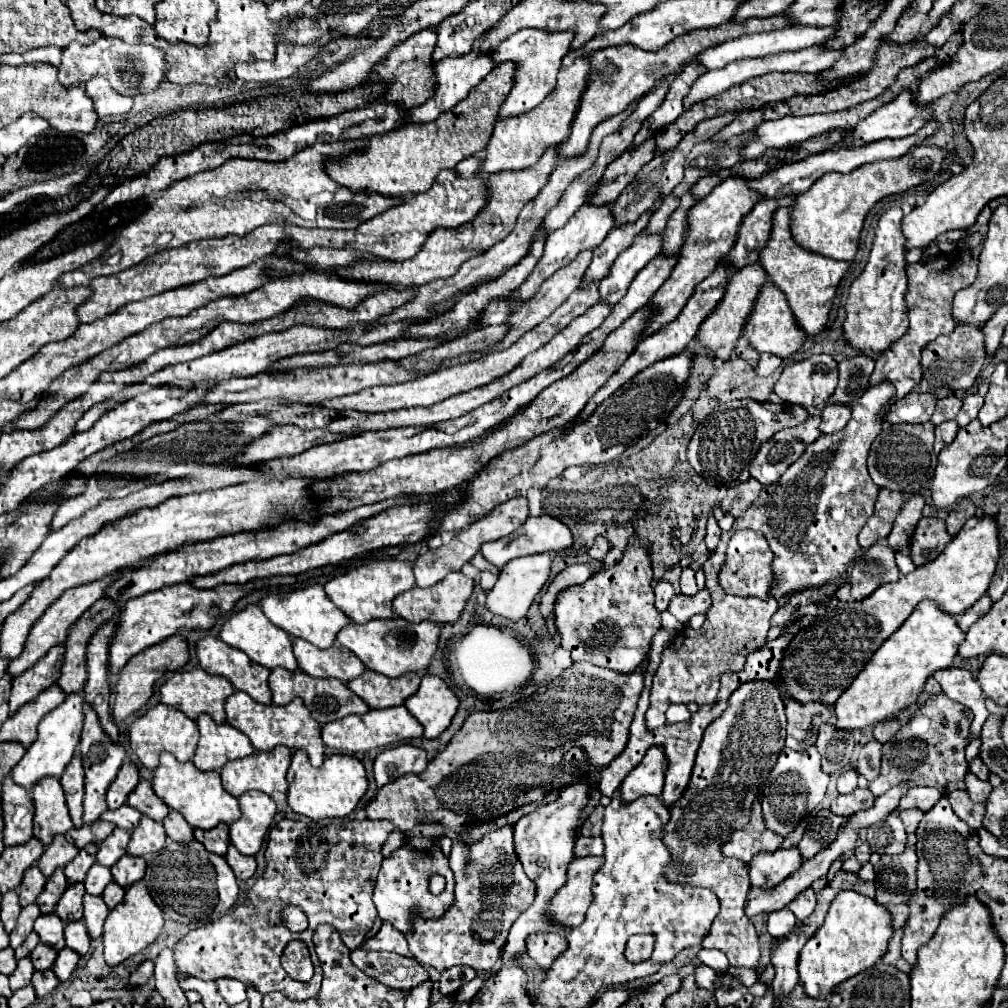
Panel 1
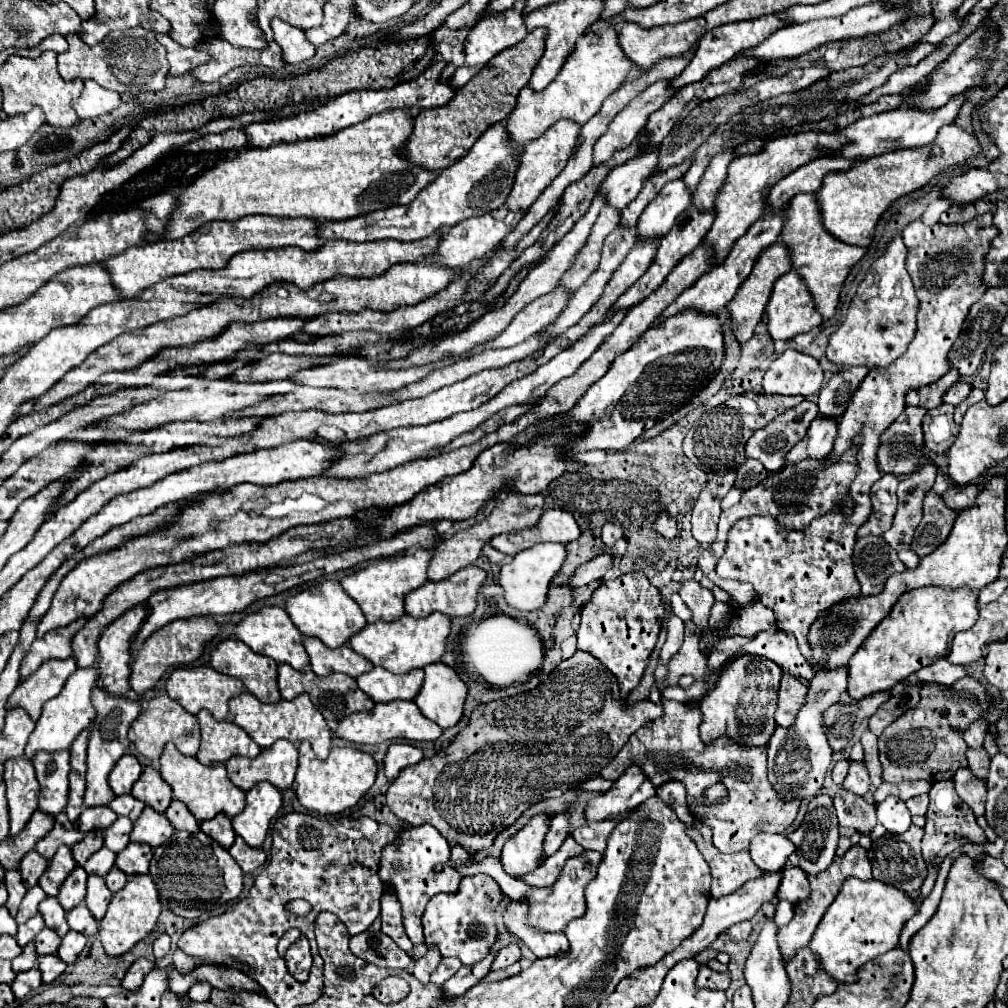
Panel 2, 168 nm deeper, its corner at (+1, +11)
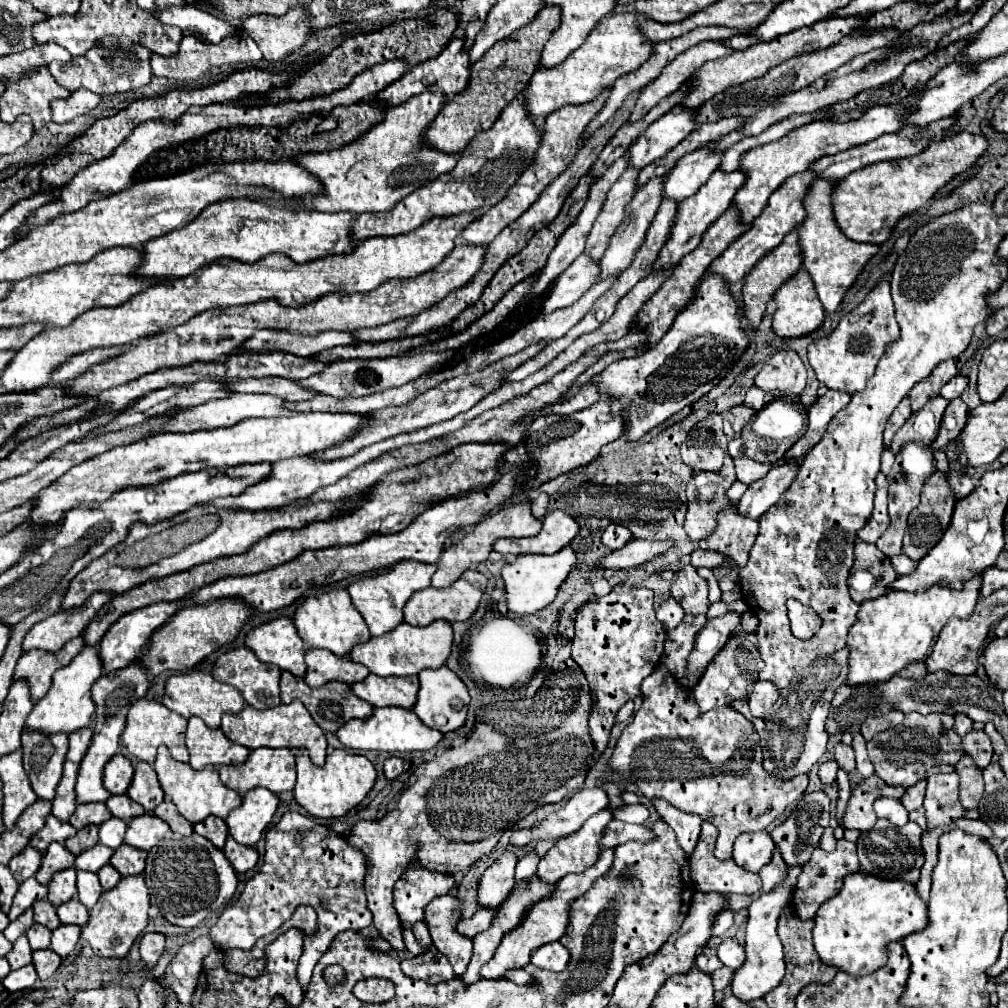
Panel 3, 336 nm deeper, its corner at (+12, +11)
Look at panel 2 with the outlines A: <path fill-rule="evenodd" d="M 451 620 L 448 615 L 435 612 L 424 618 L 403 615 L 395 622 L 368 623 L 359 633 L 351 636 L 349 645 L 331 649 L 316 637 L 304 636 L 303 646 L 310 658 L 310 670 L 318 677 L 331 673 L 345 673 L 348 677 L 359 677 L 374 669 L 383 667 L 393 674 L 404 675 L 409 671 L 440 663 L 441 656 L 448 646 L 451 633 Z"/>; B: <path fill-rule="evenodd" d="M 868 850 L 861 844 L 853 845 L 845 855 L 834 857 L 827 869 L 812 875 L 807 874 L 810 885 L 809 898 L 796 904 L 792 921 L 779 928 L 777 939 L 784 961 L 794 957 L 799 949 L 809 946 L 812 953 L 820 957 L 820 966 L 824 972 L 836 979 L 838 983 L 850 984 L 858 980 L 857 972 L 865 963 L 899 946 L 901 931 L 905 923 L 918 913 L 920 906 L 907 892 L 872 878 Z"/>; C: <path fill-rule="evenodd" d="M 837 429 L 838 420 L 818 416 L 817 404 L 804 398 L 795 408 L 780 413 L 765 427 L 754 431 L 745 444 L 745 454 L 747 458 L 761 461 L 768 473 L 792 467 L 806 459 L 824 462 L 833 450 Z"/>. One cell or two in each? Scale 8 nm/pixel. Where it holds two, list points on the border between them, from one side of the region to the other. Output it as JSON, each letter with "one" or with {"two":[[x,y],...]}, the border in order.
{"A":{"two":[[349,644],[361,654],[373,666]]},"B":{"two":[[872,878],[862,880],[856,876],[850,876],[842,884],[818,922],[808,945]]},"C":{"two":[[817,415],[810,422],[806,433],[784,456],[783,467]]}}

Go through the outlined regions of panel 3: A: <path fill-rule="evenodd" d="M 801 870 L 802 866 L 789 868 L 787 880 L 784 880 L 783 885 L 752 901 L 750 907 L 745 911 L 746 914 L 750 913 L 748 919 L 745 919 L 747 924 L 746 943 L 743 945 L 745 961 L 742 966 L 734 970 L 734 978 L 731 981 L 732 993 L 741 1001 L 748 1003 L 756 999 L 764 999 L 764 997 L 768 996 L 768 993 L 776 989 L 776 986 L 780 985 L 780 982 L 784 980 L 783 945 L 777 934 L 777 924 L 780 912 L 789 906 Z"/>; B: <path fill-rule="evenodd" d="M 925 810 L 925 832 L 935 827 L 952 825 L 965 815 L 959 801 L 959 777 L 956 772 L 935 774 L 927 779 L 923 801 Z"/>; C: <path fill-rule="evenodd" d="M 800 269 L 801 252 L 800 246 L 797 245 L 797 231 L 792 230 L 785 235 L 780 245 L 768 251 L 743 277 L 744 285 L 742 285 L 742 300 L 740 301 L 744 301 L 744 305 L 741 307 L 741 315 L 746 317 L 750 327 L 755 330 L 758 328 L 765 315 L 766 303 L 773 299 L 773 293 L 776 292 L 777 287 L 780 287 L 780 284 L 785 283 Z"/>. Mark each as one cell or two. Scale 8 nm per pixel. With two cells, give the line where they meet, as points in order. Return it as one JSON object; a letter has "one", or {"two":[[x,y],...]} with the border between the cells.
{"A":"one","B":"one","C":"one"}

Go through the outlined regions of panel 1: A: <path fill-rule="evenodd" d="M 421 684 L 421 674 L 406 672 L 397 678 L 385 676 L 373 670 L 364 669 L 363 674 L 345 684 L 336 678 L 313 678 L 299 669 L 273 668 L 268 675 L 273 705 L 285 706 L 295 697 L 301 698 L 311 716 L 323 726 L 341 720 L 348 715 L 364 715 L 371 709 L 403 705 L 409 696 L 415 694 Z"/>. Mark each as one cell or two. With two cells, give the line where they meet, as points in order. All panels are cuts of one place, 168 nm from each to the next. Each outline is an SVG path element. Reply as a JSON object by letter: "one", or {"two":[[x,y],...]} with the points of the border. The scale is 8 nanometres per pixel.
{"A":{"two":[[346,683],[358,696],[371,708]]}}

